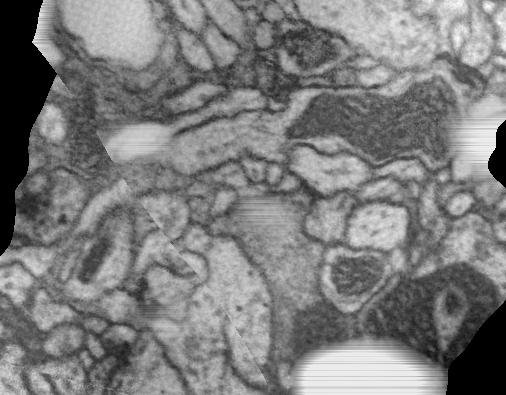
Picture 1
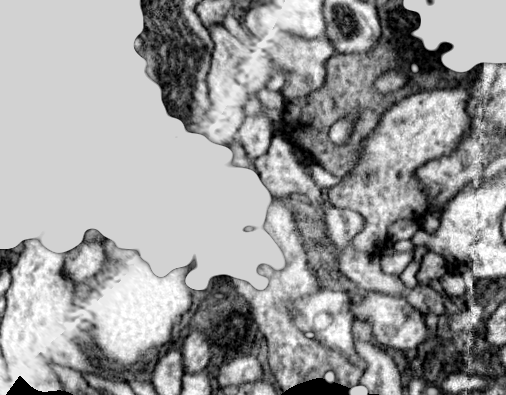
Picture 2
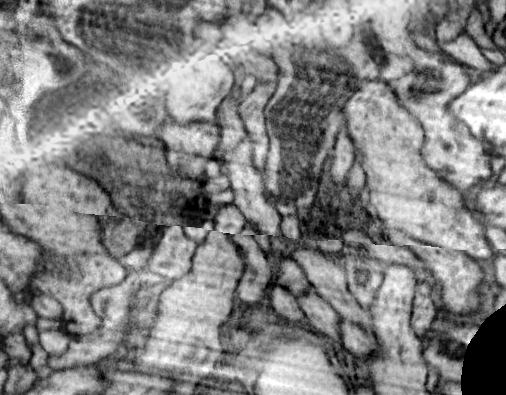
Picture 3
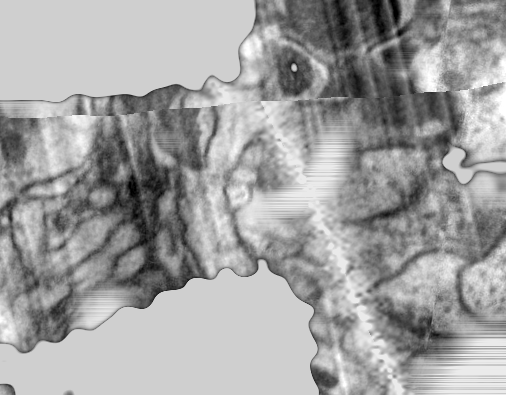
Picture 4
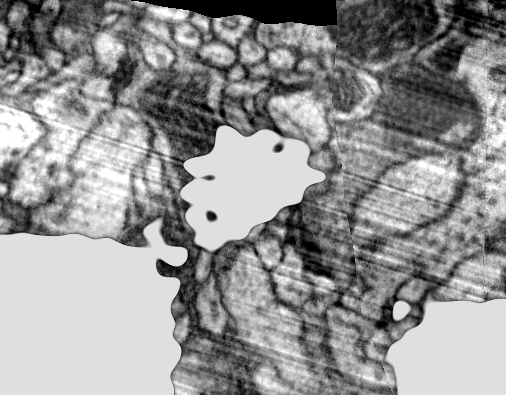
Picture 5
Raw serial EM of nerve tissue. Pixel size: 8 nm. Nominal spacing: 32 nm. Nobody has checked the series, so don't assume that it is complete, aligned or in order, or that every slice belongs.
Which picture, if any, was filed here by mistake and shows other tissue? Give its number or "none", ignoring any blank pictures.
none

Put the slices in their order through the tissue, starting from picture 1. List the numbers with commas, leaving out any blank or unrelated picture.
1, 4, 5, 3, 2

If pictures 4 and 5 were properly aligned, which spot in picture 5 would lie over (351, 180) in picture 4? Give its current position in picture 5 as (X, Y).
(384, 195)

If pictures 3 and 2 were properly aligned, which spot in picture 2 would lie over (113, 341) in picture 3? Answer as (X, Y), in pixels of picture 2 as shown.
(334, 261)

